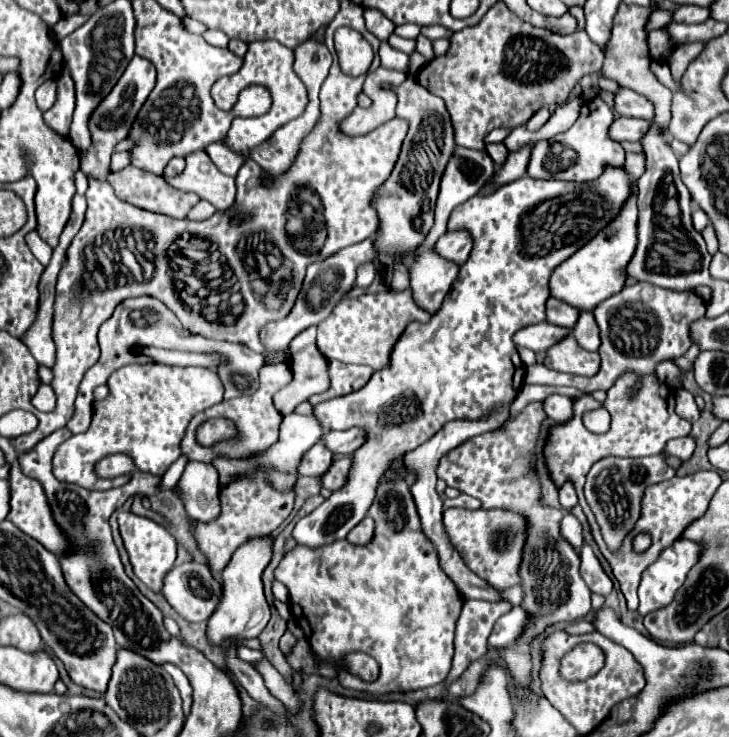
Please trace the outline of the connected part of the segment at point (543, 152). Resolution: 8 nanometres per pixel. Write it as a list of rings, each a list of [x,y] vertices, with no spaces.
[[[597,96],[581,104],[581,116],[577,122],[563,134],[557,134],[549,142],[539,142],[531,150],[529,176],[543,180],[571,180],[571,182],[589,182],[603,174],[607,166],[623,168],[625,150],[619,142],[609,138],[609,126],[613,124],[613,110]]]

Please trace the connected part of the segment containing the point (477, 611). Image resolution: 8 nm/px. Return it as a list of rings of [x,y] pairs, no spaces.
[[[465,600],[461,616],[457,620],[455,658],[453,668],[445,678],[445,694],[447,686],[455,682],[473,660],[479,660],[487,654],[487,636],[493,628],[493,622],[509,610],[511,610],[509,602]]]

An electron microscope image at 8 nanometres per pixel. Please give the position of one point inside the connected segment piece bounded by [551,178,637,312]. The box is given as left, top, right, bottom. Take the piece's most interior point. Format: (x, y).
(597, 271)

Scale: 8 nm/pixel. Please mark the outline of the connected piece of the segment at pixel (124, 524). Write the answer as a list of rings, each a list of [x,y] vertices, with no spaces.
[[[119,512],[117,520],[119,520],[119,532],[121,532],[121,538],[123,538],[125,550],[129,554],[129,560],[131,560],[135,576],[149,590],[153,590],[155,594],[161,594],[163,576],[165,576],[167,570],[173,568],[173,562],[175,562],[175,556],[177,556],[175,538],[169,534],[167,528],[159,526],[157,522],[153,522],[149,518],[143,518],[143,516],[135,516],[131,512]]]

